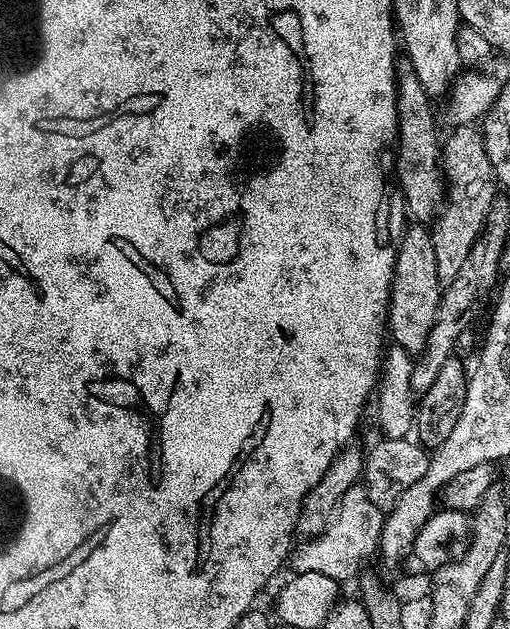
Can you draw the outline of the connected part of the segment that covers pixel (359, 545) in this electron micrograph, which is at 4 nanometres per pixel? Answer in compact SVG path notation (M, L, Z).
M357 486L347 491L328 521L330 522L316 538L304 543L298 552L291 553L290 562L292 558L296 572L325 574L328 578L344 582L350 576L355 577L361 569L360 564L372 552L374 554L377 551L384 514L370 500L365 487Z

